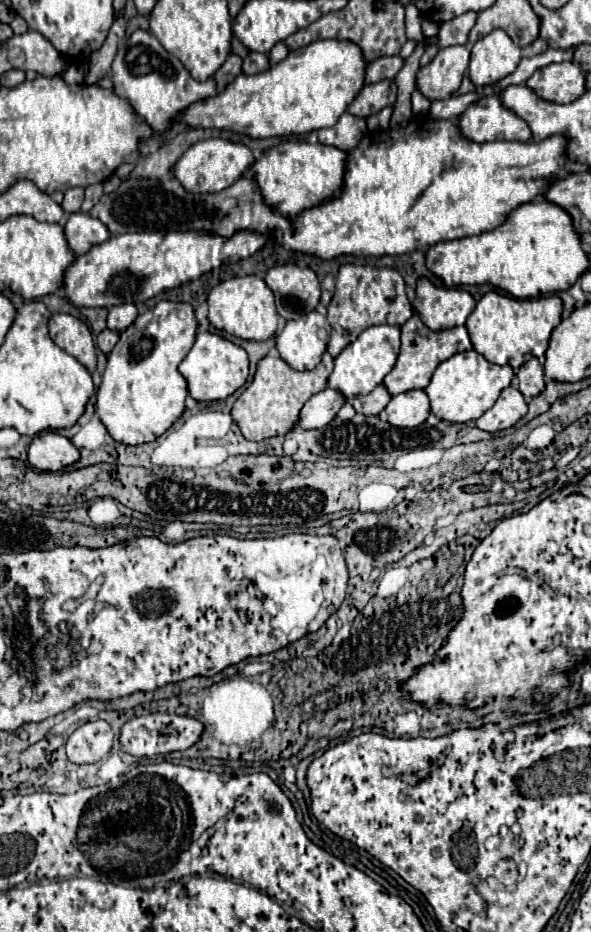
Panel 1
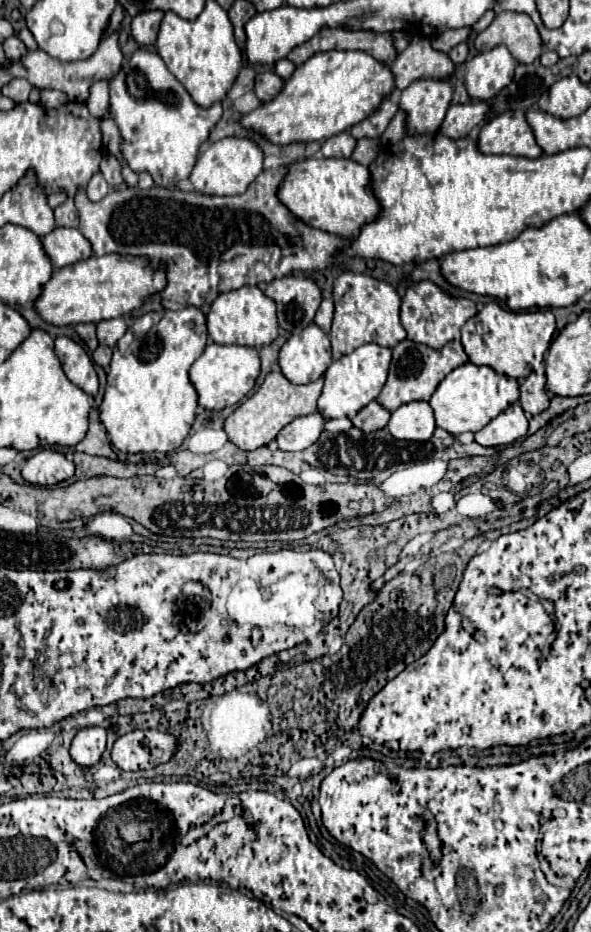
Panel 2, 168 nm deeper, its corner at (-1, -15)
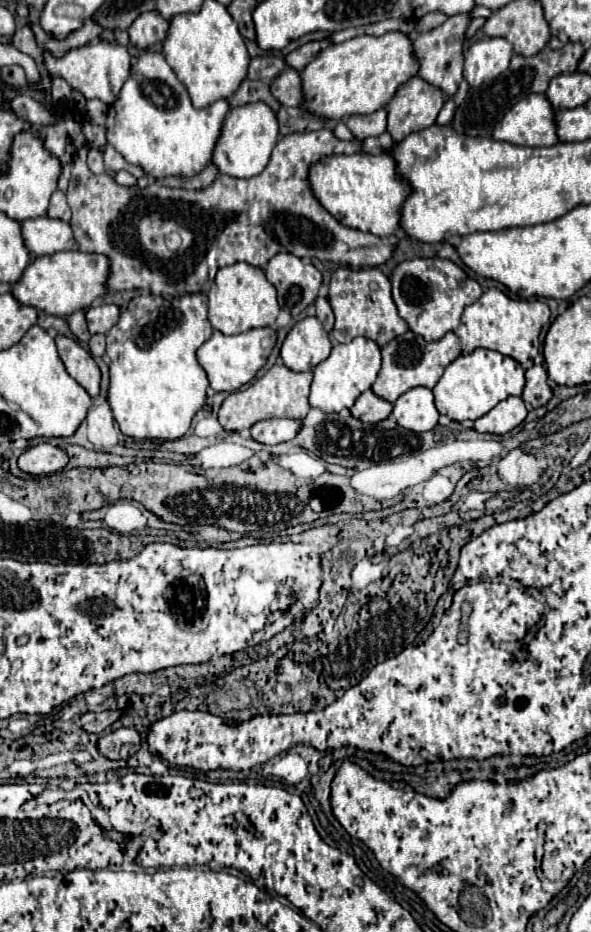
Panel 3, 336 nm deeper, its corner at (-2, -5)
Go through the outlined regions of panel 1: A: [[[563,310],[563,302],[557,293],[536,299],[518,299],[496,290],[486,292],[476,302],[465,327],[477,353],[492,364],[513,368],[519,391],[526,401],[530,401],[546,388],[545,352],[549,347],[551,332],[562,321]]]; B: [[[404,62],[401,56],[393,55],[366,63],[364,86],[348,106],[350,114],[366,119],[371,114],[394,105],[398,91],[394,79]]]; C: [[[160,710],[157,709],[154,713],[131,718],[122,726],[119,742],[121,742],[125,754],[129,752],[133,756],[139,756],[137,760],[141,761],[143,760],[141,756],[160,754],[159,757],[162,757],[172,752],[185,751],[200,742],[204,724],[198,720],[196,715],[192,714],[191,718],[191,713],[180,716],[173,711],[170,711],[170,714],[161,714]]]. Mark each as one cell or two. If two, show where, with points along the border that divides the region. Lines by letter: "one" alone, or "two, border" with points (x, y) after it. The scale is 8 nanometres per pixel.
A: two, border (542, 364), (534, 356), (514, 371)
B: two, border (393, 79), (383, 79), (364, 85)
C: one

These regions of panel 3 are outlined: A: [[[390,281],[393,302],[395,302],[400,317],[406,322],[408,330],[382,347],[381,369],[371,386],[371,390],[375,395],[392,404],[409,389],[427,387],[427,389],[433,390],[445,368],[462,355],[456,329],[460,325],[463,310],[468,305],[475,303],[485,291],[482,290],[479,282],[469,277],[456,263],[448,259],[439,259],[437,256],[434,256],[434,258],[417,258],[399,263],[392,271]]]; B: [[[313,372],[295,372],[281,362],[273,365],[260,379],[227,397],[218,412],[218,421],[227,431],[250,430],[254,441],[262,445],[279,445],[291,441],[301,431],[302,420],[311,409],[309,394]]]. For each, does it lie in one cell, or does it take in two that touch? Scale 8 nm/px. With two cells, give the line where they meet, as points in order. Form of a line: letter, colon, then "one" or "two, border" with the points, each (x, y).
A: two, border (408, 330), (420, 334), (429, 341), (437, 340), (449, 331), (455, 332)
B: two, border (301, 420), (288, 416), (265, 418), (259, 420), (250, 430)

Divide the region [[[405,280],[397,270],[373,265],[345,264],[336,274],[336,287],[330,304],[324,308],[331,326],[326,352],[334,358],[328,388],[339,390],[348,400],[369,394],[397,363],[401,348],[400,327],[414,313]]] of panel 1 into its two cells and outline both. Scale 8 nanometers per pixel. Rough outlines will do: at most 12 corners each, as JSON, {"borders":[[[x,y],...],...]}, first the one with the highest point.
{"borders":[[[345,264],[336,274],[326,352],[414,313],[397,270]],[[400,326],[366,328],[334,359],[328,388],[369,394],[397,363]]]}

